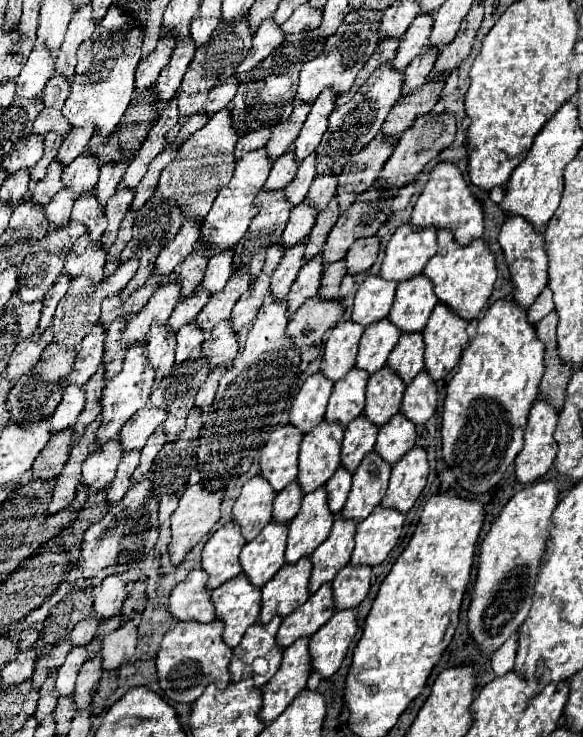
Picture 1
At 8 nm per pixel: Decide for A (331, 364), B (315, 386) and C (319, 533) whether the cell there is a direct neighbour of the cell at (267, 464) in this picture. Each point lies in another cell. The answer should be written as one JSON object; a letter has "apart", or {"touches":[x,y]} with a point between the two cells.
{"A":"apart","B":{"touches":[297,427]},"C":"apart"}

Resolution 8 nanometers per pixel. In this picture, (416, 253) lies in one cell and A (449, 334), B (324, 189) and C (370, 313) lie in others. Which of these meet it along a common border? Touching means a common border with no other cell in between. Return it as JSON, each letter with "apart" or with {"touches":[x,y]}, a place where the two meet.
{"A":"apart","B":"apart","C":{"touches":[388,278]}}

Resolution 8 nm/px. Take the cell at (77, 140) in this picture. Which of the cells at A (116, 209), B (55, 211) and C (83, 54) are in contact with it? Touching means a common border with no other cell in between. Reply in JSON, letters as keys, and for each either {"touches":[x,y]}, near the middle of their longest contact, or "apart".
{"A":"apart","B":"apart","C":{"touches":[85,124]}}

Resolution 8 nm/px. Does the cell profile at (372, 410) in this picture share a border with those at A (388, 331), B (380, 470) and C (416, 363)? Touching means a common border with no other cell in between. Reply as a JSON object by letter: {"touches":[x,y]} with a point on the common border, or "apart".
{"A":{"touches":[379,369]},"B":"apart","C":{"touches":[397,373]}}

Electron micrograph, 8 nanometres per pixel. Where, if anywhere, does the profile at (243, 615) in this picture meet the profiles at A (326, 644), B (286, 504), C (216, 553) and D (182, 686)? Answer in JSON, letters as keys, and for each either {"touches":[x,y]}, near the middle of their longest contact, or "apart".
{"A":"apart","B":"apart","C":{"touches":[227,580]},"D":{"touches":[222,633]}}

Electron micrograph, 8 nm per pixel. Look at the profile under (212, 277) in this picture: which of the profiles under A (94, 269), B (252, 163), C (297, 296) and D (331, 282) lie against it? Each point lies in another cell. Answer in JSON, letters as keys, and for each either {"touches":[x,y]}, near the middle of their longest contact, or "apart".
{"A":"apart","B":{"touches":[219,253]},"C":"apart","D":"apart"}

